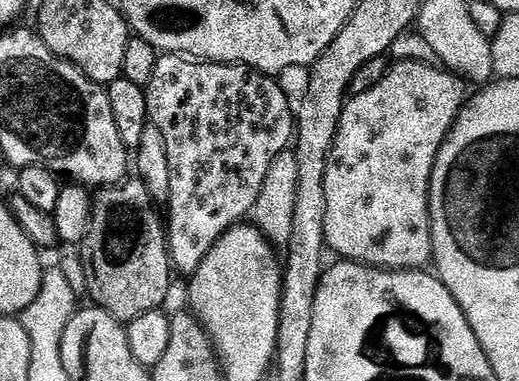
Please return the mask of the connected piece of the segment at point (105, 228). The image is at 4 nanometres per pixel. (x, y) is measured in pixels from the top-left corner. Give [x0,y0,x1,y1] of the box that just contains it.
[88,181,172,325]

